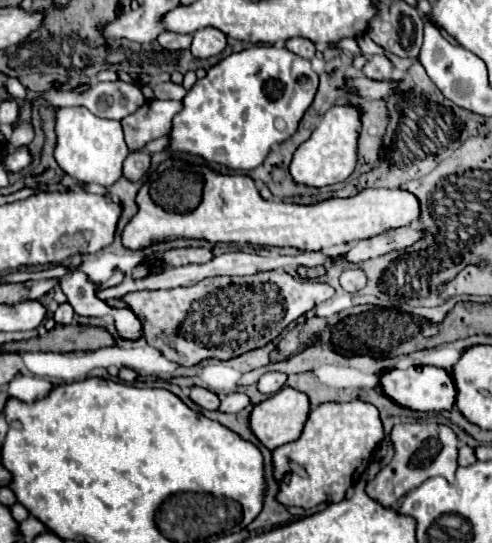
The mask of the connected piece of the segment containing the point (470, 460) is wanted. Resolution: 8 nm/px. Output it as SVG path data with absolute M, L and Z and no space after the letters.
M460 444L460 454L458 454L458 464L460 466L470 466L476 462L476 456L474 456L474 450L466 444Z

